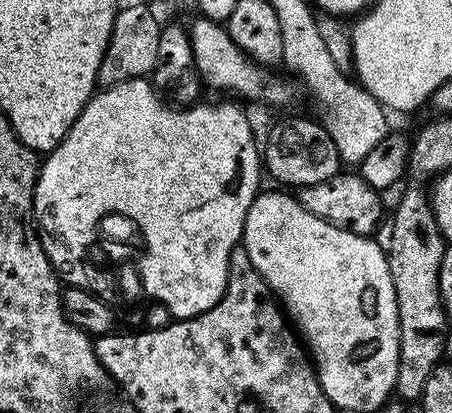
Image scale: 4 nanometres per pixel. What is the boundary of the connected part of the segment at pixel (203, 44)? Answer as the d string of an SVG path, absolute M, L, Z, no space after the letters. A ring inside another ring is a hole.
M196 16L188 30L192 41L195 73L212 90L229 90L237 99L249 98L252 102L269 102L272 106L280 106L292 98L292 90L280 78L264 78L265 71L251 62L244 53L230 40L227 29L221 23L211 22L209 18Z

